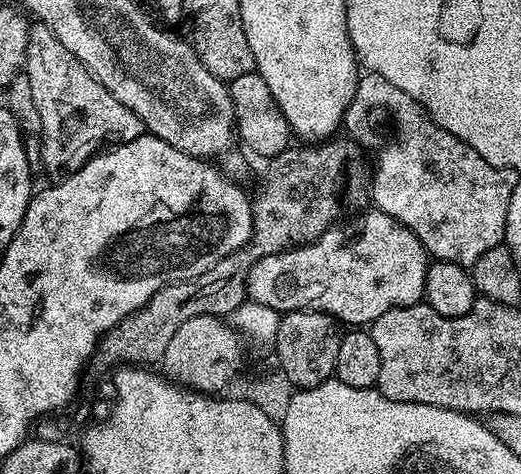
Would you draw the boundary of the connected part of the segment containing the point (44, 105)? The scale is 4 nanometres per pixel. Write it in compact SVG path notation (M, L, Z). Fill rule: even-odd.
M39 21L30 28L24 77L30 82L36 112L40 112L42 164L47 171L68 165L93 142L102 142L105 138L114 138L110 140L119 143L131 142L144 133L140 116L136 116L132 108L124 108L124 104L120 104L100 80L92 77L88 68L84 68L84 64L80 64L80 60L76 60L76 56L72 56L72 52Z

